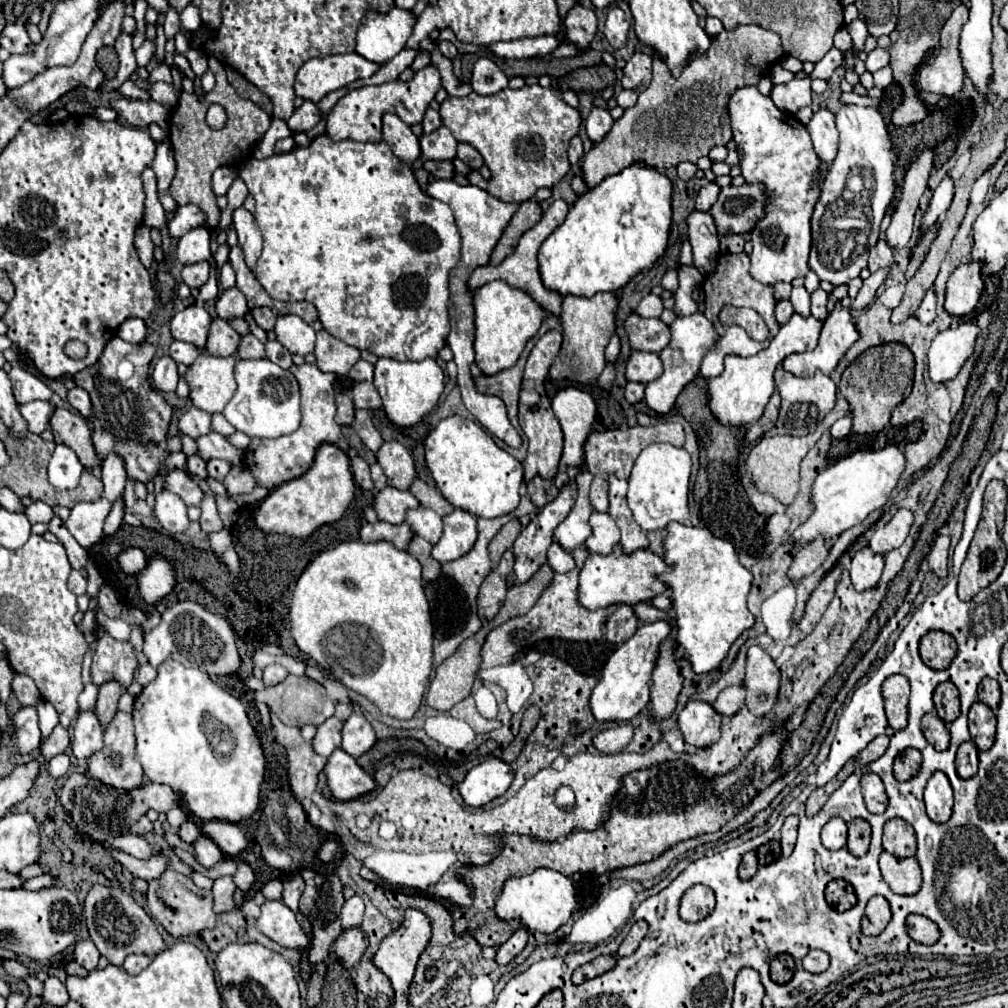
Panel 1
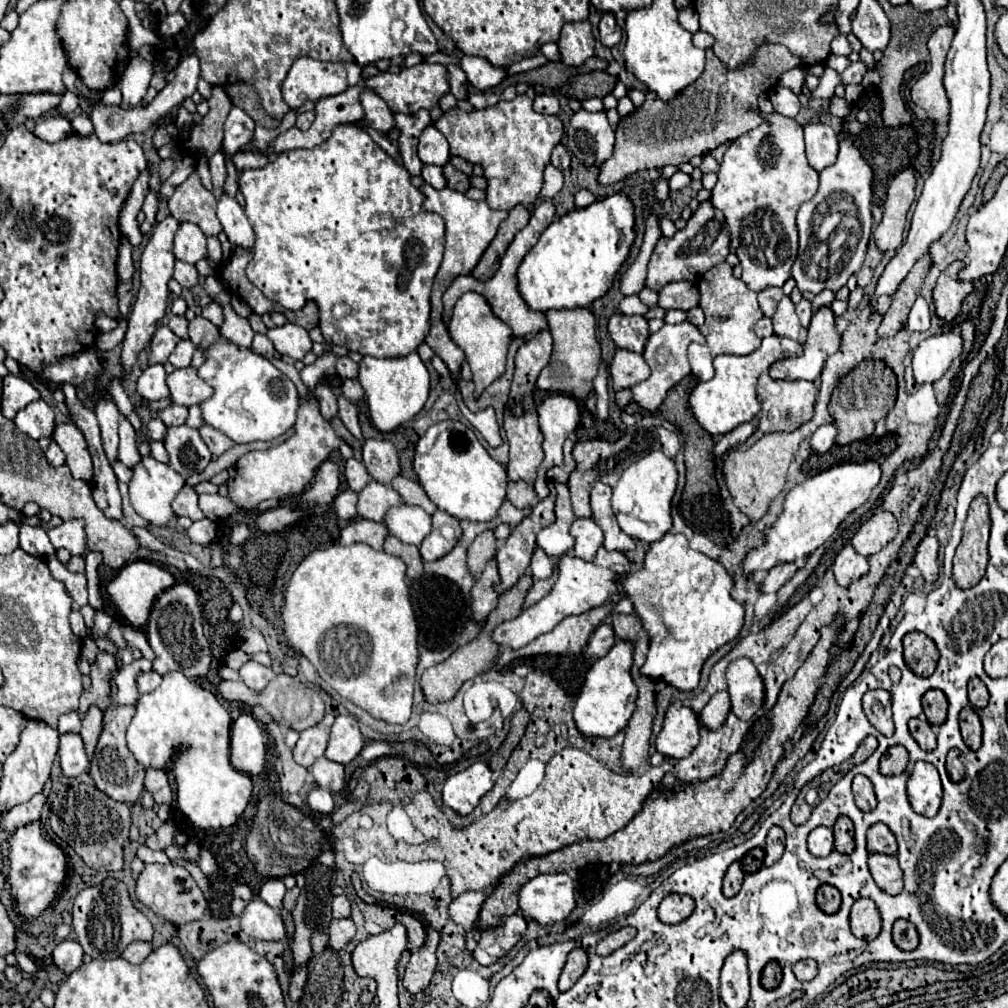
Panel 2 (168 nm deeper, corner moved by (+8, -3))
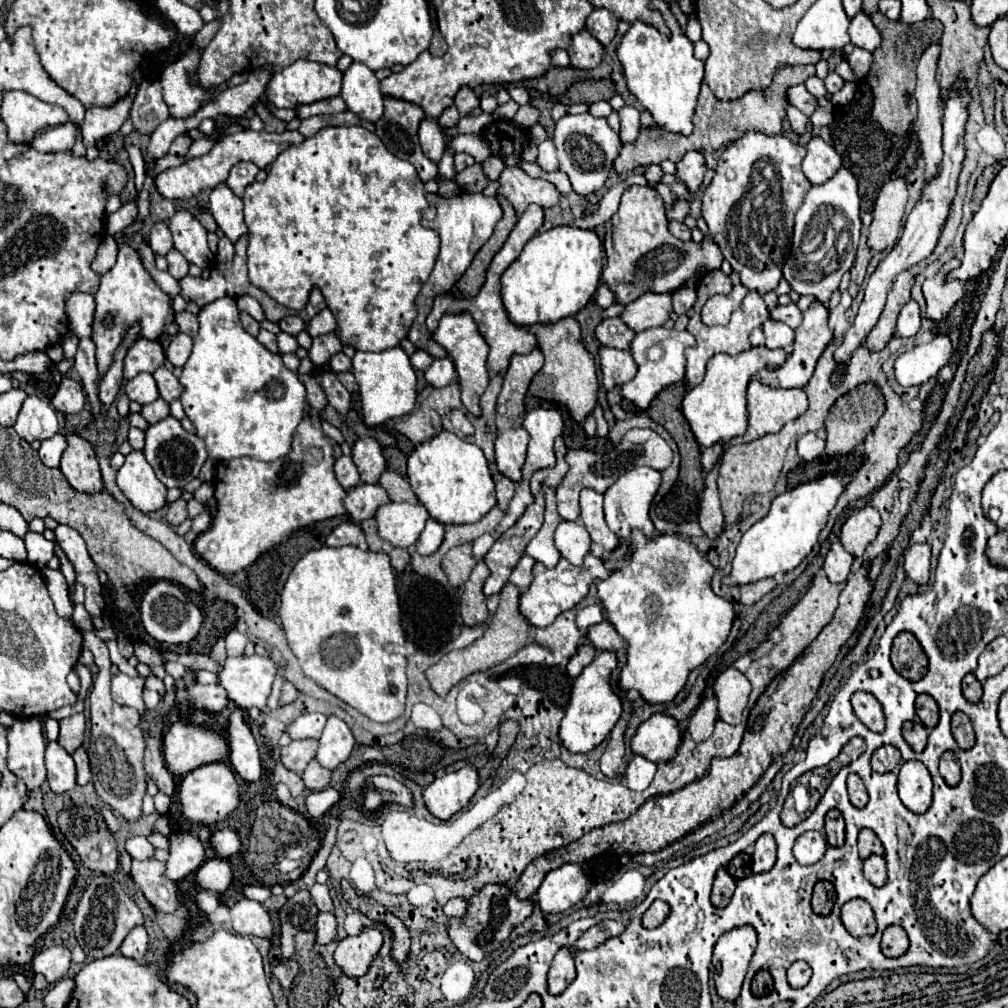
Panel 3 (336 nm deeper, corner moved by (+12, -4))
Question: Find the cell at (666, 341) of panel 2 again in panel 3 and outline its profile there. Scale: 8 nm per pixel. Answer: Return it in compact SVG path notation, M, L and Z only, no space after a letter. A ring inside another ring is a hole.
M658 326L658 328L648 328L644 332L638 332L630 344L630 354L638 366L638 372L636 376L626 382L620 392L624 398L628 398L630 402L634 402L638 408L646 410L648 404L652 402L652 398L666 386L670 384L676 384L684 378L684 350L688 346L696 346L696 340L690 332L678 332L676 328L668 330L664 326Z

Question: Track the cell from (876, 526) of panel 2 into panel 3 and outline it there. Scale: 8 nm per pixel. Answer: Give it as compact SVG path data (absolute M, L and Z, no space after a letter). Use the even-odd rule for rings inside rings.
M864 506L860 510L854 510L846 518L840 542L852 556L860 558L866 546L876 538L878 530L880 530L880 514L872 506Z

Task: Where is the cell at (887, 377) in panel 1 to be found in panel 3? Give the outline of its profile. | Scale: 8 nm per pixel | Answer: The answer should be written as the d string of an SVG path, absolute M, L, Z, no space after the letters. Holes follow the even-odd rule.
M860 384L856 390L844 394L836 404L830 408L826 418L826 454L828 456L842 456L850 454L876 426L878 418L884 414L884 398L874 384Z

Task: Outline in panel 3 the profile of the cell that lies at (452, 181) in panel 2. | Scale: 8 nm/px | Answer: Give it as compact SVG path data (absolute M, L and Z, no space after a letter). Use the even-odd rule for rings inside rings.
M474 164L456 174L456 184L466 192L482 192L488 186L488 178L482 170L482 164Z

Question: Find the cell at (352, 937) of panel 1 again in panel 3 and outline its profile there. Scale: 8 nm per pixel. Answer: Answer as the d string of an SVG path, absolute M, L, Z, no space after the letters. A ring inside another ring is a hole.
M318 912L316 918L316 944L328 944L336 938L336 918L330 912Z

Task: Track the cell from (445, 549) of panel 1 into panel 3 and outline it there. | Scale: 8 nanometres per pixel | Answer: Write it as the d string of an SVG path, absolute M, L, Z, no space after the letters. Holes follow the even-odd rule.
M430 518L426 522L424 532L420 534L420 538L416 542L416 552L422 554L422 556L430 556L430 554L434 554L440 548L442 540L444 540L444 526Z

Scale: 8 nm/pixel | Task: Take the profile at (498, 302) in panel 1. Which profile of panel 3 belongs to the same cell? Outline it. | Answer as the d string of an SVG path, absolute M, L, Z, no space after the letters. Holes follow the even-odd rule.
M446 314L440 324L438 330L432 332L432 338L448 352L448 356L454 362L456 374L458 374L458 384L460 384L460 392L462 392L462 404L464 408L474 414L480 416L480 406L478 400L482 396L482 392L486 390L488 382L490 382L490 372L486 370L486 356L488 356L488 344L486 340L480 336L476 322L472 320L470 314Z

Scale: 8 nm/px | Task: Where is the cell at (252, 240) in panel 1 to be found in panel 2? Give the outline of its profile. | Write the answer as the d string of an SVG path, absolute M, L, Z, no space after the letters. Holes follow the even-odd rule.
M222 195L218 201L218 211L216 211L224 233L228 235L228 241L236 247L242 249L252 249L254 247L254 231L248 223L248 217L244 209L236 203L234 197Z

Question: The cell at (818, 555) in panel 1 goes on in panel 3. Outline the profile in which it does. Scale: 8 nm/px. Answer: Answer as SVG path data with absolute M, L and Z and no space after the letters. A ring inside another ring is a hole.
M768 578L768 580L760 580L756 584L746 584L746 586L740 586L740 602L744 606L752 606L756 604L764 594L772 592L776 588L776 580L774 578Z

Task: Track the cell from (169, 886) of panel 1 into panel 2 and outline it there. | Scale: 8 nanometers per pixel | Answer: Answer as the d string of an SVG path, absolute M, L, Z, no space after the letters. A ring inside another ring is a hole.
M176 863L146 865L146 869L140 873L138 883L136 883L136 897L140 903L150 907L158 917L166 919L168 923L172 923L176 927L202 919L208 909L208 903L200 891L200 887L196 885L196 881L190 877L190 873L184 867L180 867Z

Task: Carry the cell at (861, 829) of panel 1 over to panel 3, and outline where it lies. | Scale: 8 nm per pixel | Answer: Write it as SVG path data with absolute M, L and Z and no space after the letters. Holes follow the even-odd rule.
M832 808L826 814L826 836L828 836L828 844L830 846L842 846L844 844L844 818L840 814L840 810Z

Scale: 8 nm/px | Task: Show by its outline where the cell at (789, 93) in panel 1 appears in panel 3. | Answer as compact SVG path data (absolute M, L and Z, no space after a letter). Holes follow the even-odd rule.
M788 106L788 120L790 120L790 126L792 126L792 130L794 130L798 136L802 136L802 134L806 132L808 116L806 116L806 114L802 114L798 108L794 108L794 106Z

